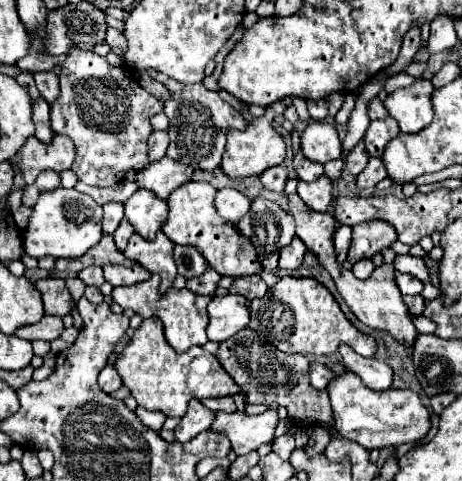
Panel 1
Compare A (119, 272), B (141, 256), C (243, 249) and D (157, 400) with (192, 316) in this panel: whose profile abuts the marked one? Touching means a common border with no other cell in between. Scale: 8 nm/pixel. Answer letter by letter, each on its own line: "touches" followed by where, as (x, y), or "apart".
A: touches (133, 283)
B: touches (159, 284)
C: apart
D: touches (168, 337)

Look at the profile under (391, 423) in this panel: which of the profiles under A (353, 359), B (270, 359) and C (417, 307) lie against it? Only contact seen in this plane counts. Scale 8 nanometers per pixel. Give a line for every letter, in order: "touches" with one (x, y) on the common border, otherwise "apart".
A: touches (364, 383)
B: touches (330, 407)
C: apart

